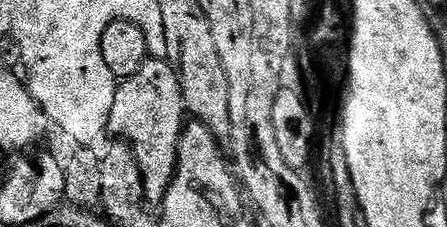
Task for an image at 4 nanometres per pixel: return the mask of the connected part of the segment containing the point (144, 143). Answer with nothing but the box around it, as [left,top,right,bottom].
[110,60,186,188]

